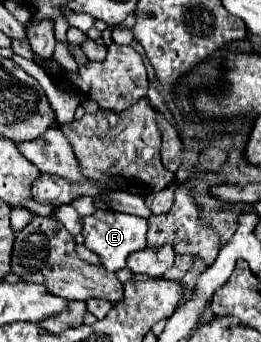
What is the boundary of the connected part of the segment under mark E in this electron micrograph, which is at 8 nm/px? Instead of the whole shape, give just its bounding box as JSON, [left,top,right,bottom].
[82,210,148,272]

